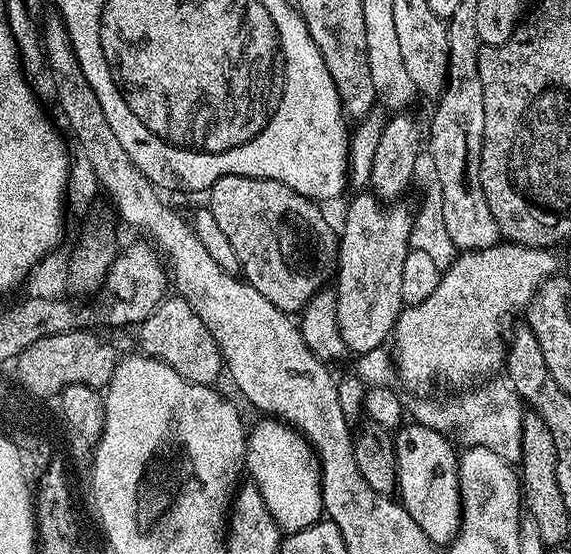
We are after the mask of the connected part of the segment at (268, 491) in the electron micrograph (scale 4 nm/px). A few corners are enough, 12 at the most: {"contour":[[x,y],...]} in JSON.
{"contour":[[263,416],[245,474],[284,535],[324,517],[319,459]]}

